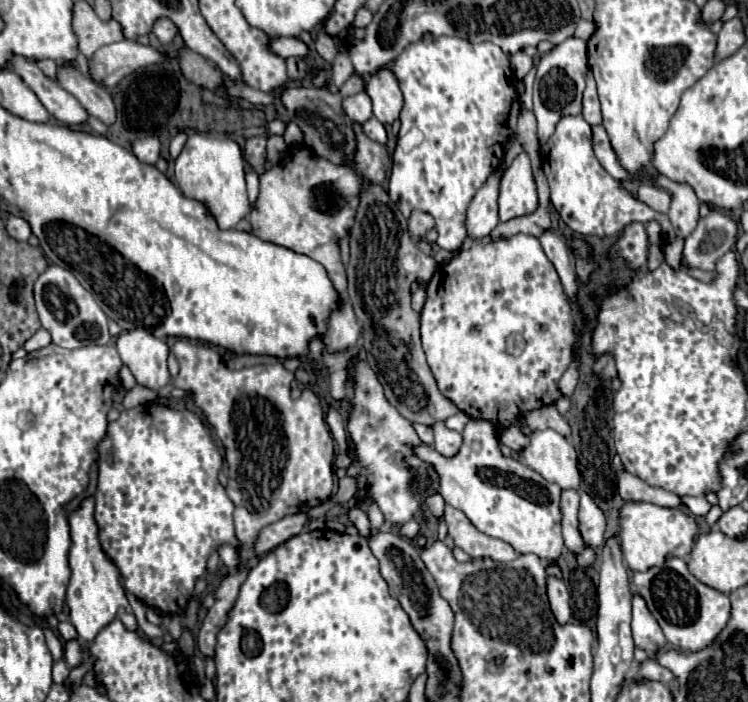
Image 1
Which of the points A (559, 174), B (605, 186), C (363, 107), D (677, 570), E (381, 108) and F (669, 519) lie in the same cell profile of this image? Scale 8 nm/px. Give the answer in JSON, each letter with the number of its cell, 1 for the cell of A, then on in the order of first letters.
{"A":1,"B":1,"C":2,"D":3,"E":4,"F":5}

